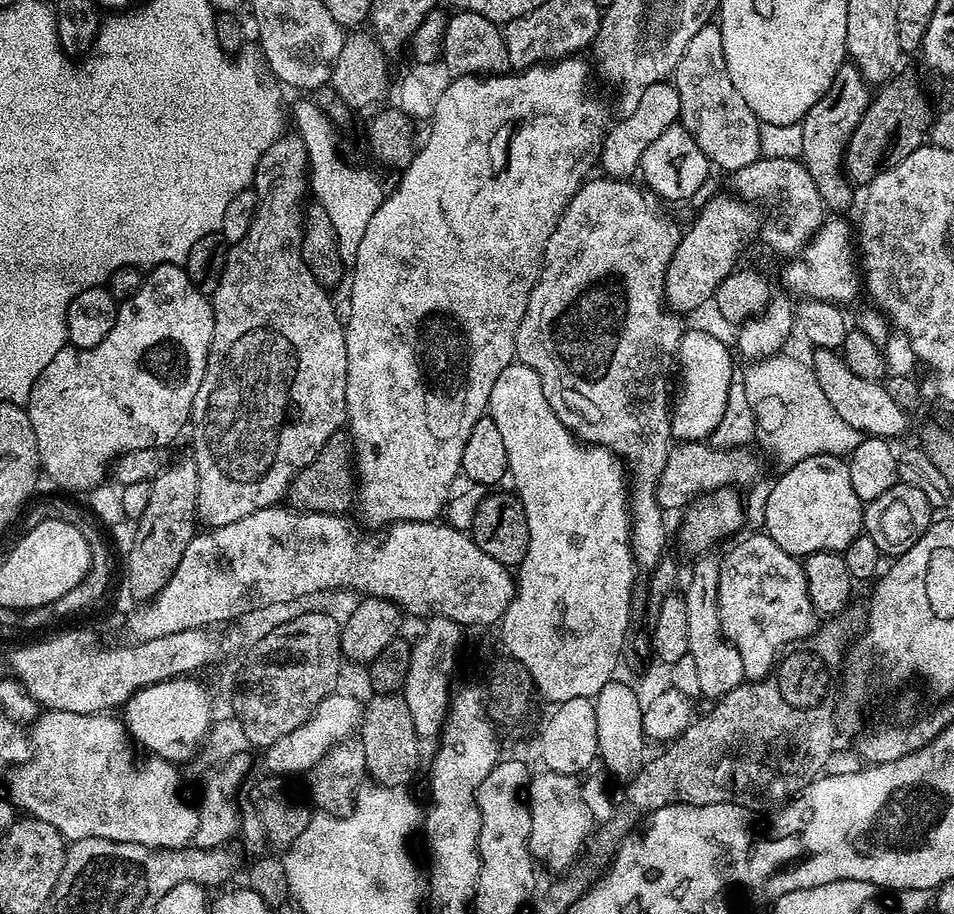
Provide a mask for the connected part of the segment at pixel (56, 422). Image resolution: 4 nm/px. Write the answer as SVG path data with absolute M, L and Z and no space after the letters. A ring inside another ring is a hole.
M157 264L144 277L144 285L130 299L123 301L116 309L116 321L114 330L98 342L98 346L93 348L73 348L65 346L50 358L50 366L42 370L38 382L28 395L26 409L30 418L30 426L34 426L34 438L38 442L38 454L40 455L40 466L45 477L49 476L60 488L65 488L68 492L80 492L87 494L92 488L105 483L110 469L115 460L122 454L133 452L139 448L162 448L167 449L168 443L179 434L185 431L192 415L192 403L194 394L198 394L198 386L202 386L202 374L206 374L206 362L208 361L208 351L210 342L214 338L214 314L212 313L212 301L207 296L203 296L190 282L188 273L179 264Z

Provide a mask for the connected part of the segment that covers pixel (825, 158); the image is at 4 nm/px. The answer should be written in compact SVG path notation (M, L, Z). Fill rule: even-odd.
M846 62L834 74L834 82L810 106L810 110L800 121L802 126L802 154L799 159L810 170L814 178L814 186L818 186L818 194L822 198L825 209L848 208L852 204L853 185L844 175L844 151L854 134L856 127L866 114L868 101L874 95L868 79L861 74L860 69L852 62Z

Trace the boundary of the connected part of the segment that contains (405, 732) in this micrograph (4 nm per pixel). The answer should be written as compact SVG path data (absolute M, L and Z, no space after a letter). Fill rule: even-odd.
M376 694L373 700L363 705L363 716L358 727L358 739L366 754L367 775L377 784L383 784L385 788L403 789L416 776L420 768L420 743L418 734L414 730L414 718L410 718L410 706L406 706L403 695L400 694Z

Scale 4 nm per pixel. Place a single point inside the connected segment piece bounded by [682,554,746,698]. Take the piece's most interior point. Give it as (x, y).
(719, 665)

